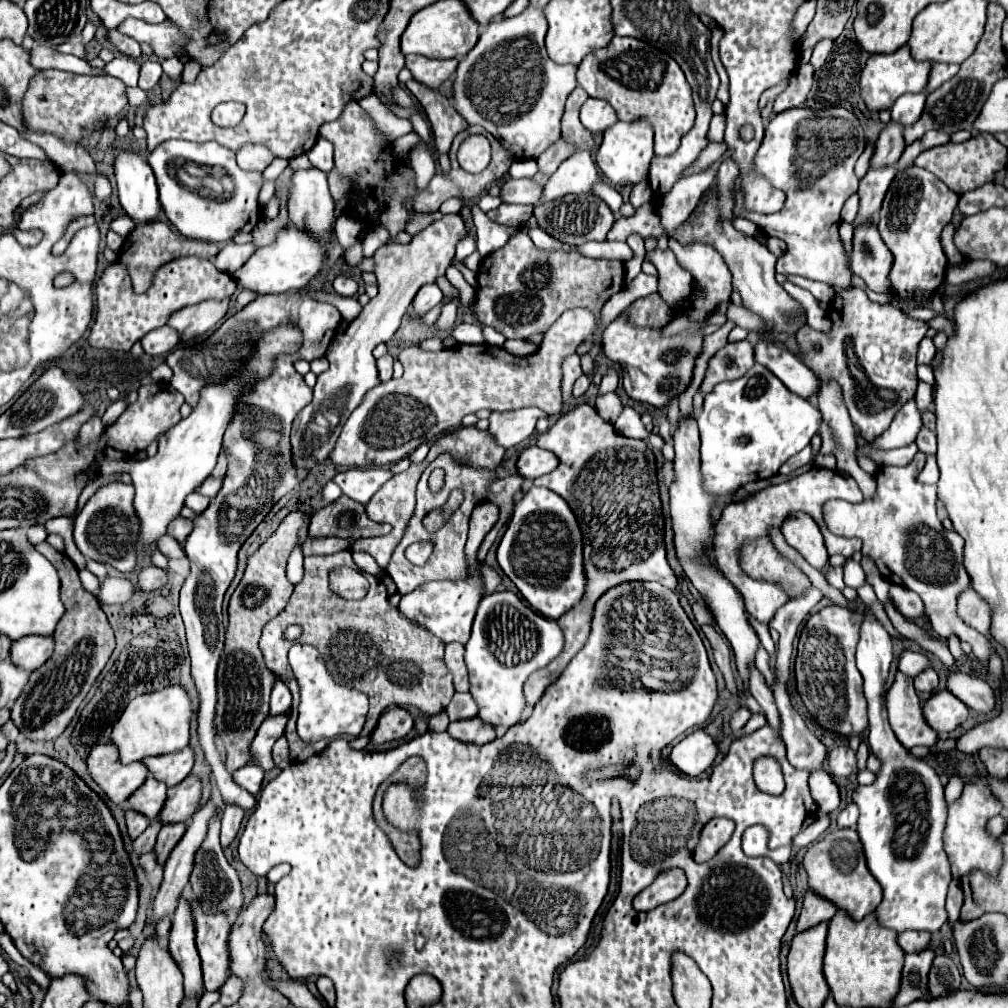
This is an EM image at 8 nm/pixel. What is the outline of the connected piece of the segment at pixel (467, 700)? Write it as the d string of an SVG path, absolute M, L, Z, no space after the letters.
M455 693L445 711L447 711L451 721L469 719L469 717L477 715L477 703L469 693Z

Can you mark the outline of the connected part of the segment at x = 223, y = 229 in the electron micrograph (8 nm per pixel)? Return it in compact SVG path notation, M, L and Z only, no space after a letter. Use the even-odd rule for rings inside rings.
M179 139L165 141L147 157L147 163L151 165L151 169L155 173L157 187L159 187L159 201L163 205L167 219L187 239L201 239L201 241L213 241L213 243L229 241L229 239L233 239L235 233L239 233L249 223L251 213L255 213L255 215L259 213L257 195L261 189L261 173L241 171L239 165L235 163L235 153L215 141L207 141L207 143L191 143L191 141L179 141ZM177 161L193 161L200 165L223 167L227 175L233 179L233 195L229 199L215 201L215 199L205 199L197 193L189 193L189 189L185 185L181 185L175 177Z

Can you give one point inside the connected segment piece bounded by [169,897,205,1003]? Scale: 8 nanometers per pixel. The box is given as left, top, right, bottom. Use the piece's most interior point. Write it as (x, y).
(182, 947)

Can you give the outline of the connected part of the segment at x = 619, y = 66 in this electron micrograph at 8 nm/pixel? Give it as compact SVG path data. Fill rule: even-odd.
M613 37L607 47L589 53L579 65L577 83L589 93L589 97L609 101L621 121L649 117L655 129L655 155L659 157L671 155L679 147L681 137L693 127L695 105L681 67L673 57L641 39Z

